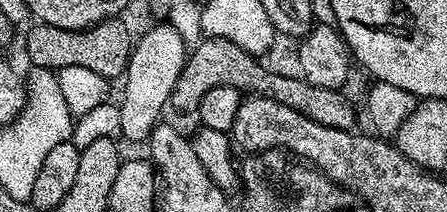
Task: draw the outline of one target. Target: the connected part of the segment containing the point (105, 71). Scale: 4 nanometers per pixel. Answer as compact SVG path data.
M119 17L108 18L86 30L54 28L39 23L29 34L28 51L34 51L30 63L35 69L58 72L66 67L84 67L109 80L118 79L125 73L132 51L134 38Z

